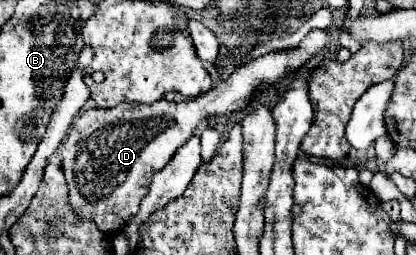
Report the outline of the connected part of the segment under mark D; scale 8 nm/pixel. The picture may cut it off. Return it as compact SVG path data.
M312 29L296 49L268 53L268 55L262 55L246 65L240 65L234 69L234 73L226 81L222 81L220 85L216 85L208 93L202 93L196 99L186 99L180 103L162 99L152 105L120 103L112 109L94 107L94 109L80 113L74 119L66 141L62 143L62 169L66 175L68 189L70 189L70 193L68 193L70 209L74 211L76 217L94 221L96 227L100 231L104 231L106 235L116 233L116 229L120 229L120 225L124 225L124 221L128 221L128 217L132 217L132 213L136 213L136 209L140 207L140 201L148 193L148 185L152 183L152 175L156 171L160 171L164 165L168 165L168 161L174 157L174 153L196 133L202 119L212 117L212 115L228 117L230 113L244 109L254 91L280 81L286 73L292 73L292 69L296 69L296 65L300 65L300 61L308 61L310 57L314 57L324 45L326 45L326 29Z

